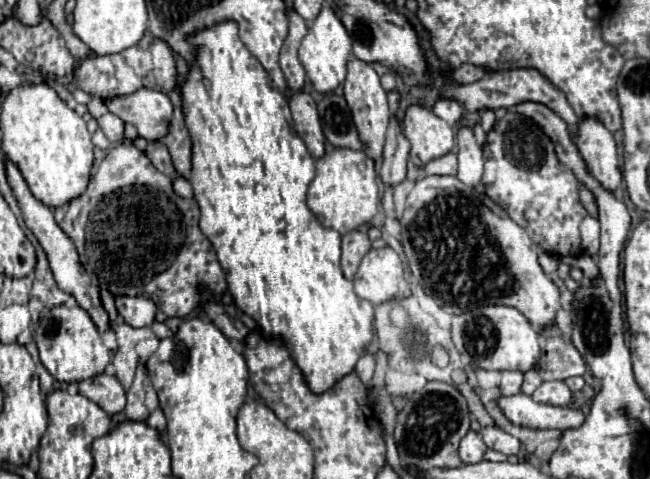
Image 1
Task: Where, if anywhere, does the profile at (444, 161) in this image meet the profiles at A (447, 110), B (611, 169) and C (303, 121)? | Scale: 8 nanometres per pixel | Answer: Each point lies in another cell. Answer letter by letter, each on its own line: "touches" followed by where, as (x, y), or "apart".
A: apart
B: apart
C: apart

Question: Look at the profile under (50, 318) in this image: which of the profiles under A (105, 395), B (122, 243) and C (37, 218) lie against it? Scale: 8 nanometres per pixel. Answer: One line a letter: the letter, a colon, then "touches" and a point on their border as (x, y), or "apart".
A: touches (90, 377)
B: apart
C: touches (91, 318)

